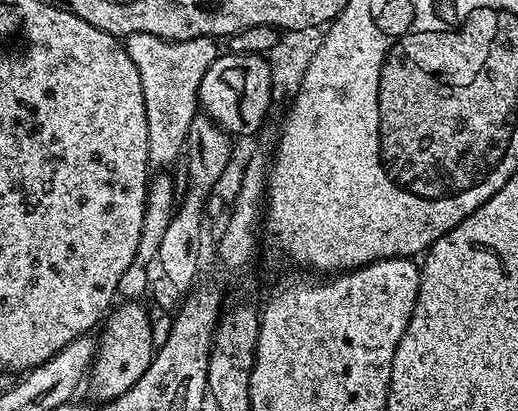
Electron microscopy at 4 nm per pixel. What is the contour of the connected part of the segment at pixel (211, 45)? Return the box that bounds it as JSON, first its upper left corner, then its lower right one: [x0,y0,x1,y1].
[125,33,219,167]

